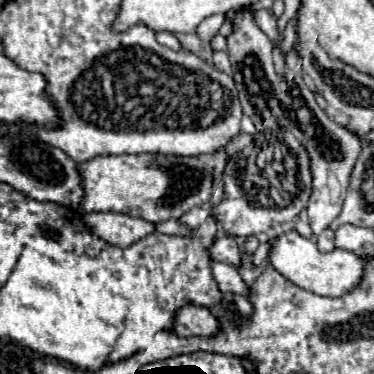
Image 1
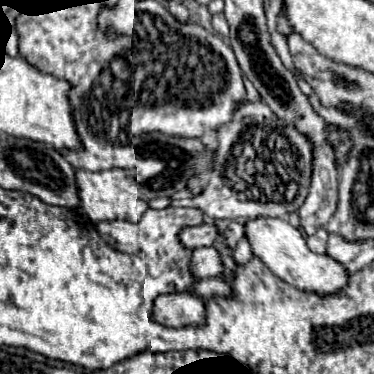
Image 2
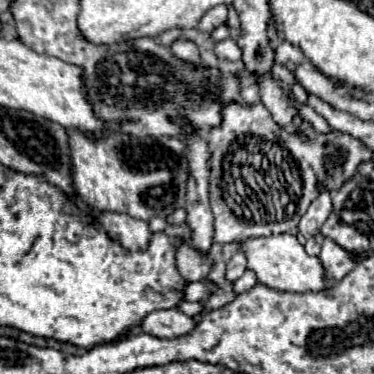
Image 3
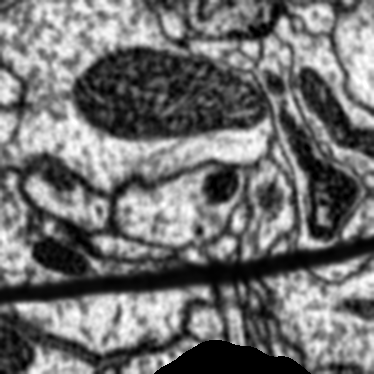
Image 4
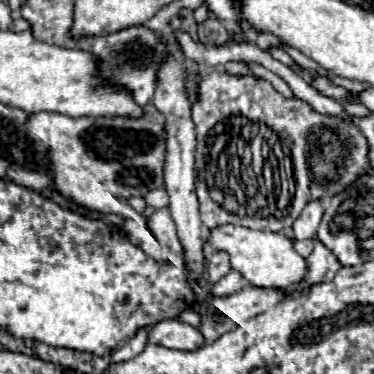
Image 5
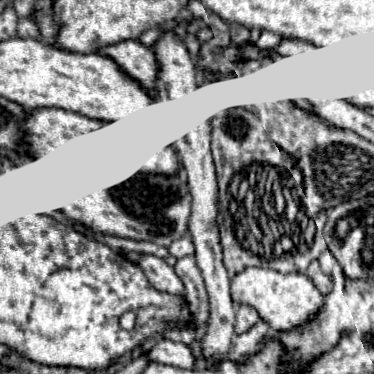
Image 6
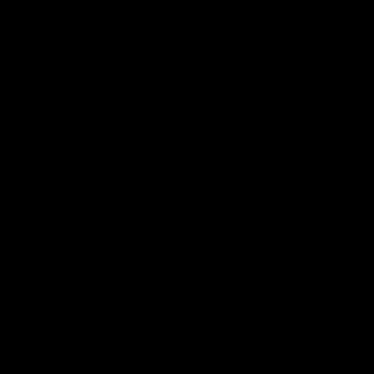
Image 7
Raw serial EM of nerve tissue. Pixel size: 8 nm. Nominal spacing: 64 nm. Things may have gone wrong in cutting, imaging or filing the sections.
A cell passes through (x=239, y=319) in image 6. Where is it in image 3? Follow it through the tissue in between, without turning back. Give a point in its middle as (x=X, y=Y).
(x=236, y=267)

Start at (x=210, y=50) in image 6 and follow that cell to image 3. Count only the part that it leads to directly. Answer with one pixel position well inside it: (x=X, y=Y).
(x=227, y=49)

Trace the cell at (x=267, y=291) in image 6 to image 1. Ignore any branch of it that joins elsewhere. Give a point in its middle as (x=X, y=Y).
(x=333, y=275)

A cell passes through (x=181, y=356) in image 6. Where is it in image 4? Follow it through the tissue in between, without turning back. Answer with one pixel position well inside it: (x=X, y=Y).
(x=206, y=324)

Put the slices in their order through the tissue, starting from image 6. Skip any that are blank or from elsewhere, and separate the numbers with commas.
6, 5, 3, 2, 1, 4

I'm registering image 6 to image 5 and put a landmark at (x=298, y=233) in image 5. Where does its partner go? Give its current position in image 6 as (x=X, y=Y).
(x=321, y=266)

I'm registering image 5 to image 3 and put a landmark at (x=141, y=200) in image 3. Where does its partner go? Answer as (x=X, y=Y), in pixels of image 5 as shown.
(x=125, y=180)

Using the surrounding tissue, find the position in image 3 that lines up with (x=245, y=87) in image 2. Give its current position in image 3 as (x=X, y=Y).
(x=249, y=104)

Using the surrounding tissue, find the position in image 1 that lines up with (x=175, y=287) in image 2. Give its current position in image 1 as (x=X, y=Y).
(x=185, y=296)

